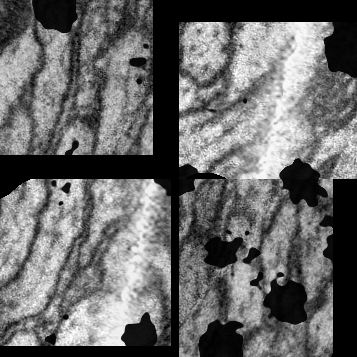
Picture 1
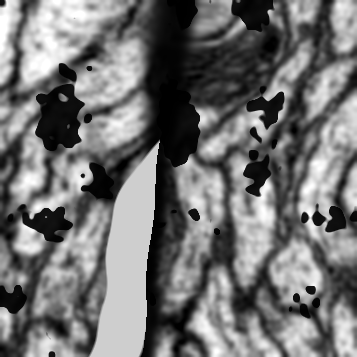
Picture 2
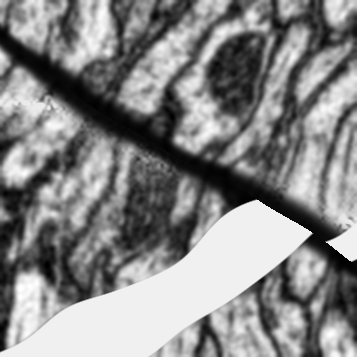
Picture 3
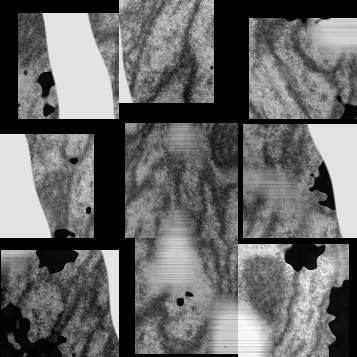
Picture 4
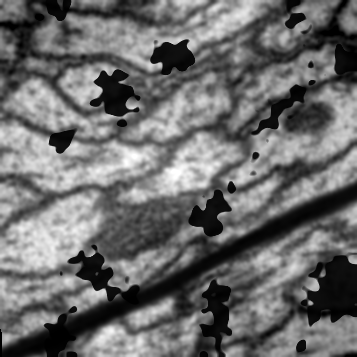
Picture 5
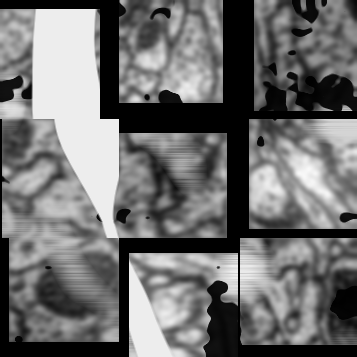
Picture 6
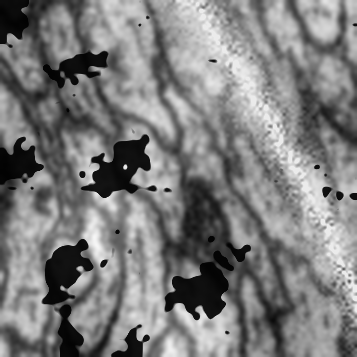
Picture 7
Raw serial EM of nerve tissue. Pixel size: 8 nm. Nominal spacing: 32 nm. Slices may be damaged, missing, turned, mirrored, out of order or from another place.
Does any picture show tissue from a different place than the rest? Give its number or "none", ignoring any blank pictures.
6

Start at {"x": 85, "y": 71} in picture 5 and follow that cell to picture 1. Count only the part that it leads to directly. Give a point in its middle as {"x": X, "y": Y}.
{"x": 205, "y": 40}

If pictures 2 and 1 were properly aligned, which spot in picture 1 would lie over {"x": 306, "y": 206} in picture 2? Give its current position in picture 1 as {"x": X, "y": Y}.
{"x": 41, "y": 298}

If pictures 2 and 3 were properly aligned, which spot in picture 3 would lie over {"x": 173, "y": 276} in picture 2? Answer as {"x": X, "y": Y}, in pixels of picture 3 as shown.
{"x": 171, "y": 226}

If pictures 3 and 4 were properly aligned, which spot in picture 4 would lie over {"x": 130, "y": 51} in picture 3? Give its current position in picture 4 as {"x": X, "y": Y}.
{"x": 155, "y": 5}

